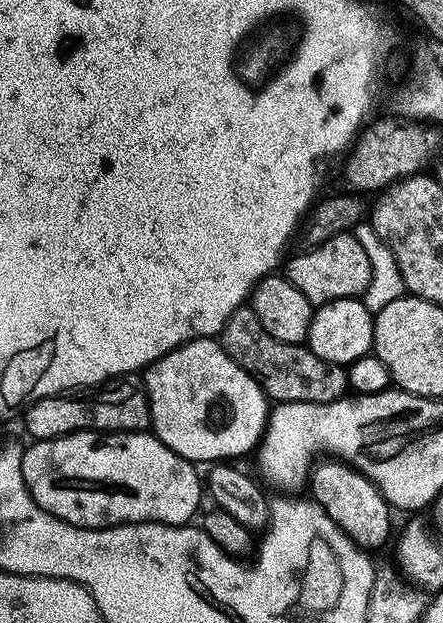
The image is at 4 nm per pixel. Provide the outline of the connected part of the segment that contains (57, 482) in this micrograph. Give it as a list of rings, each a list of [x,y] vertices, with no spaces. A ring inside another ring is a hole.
[[[75,431],[73,435],[63,435],[57,439],[38,439],[31,445],[33,447],[23,448],[22,477],[32,500],[46,509],[46,513],[75,527],[99,529],[134,523],[188,525],[197,518],[201,510],[202,475],[196,472],[199,471],[197,464],[181,455],[175,455],[155,434],[142,431]]]

